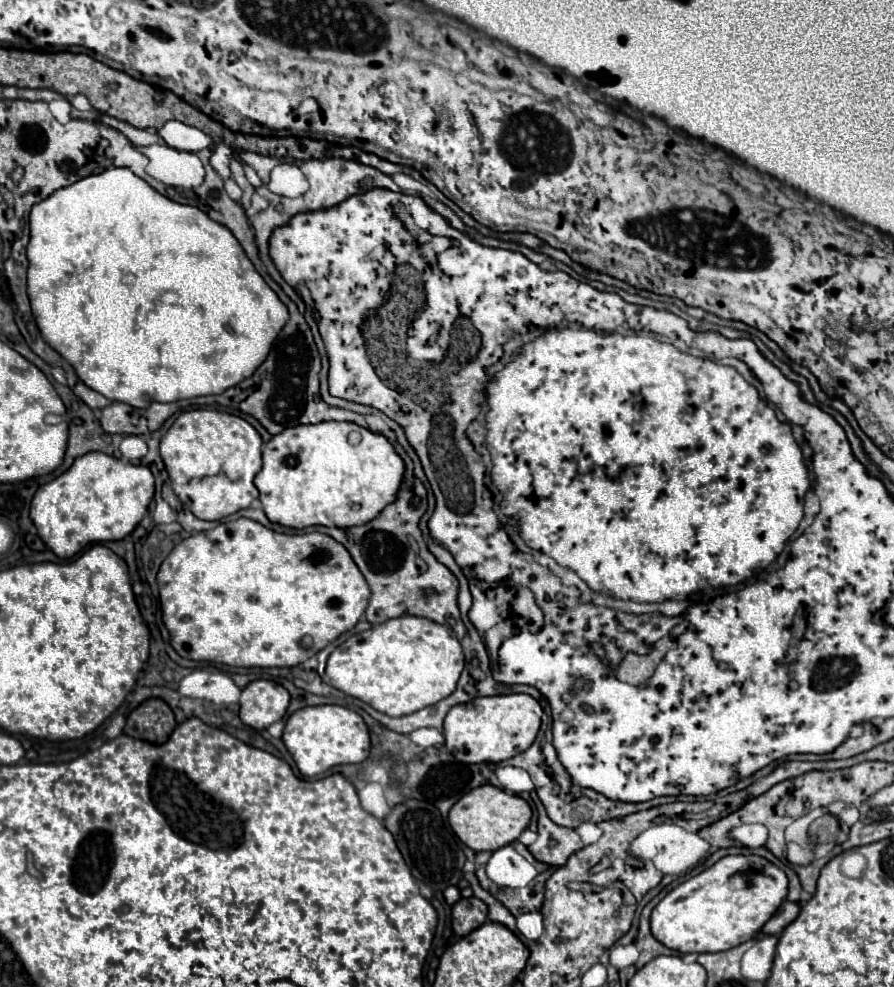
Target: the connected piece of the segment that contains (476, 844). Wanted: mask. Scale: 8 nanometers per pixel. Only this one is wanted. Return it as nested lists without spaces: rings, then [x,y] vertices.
[[[484,784],[478,786],[474,790],[470,790],[468,794],[464,794],[448,812],[448,822],[452,826],[452,830],[456,832],[456,836],[472,850],[486,850],[486,852],[494,852],[510,842],[514,842],[522,830],[526,830],[528,822],[530,822],[532,810],[528,806],[526,800],[522,800],[520,796],[506,792],[502,788]]]

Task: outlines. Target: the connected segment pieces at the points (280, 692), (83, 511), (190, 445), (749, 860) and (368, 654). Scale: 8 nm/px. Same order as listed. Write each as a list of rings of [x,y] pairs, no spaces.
[[[254,680],[242,690],[240,720],[254,730],[264,730],[282,720],[288,704],[290,694],[284,686],[270,680]]]
[[[88,452],[76,458],[62,476],[38,488],[30,504],[30,518],[52,552],[68,560],[94,542],[126,538],[144,518],[152,498],[154,476],[150,468],[104,452]]]
[[[215,409],[182,412],[160,440],[160,456],[176,496],[200,520],[222,520],[248,508],[256,498],[256,474],[262,470],[260,434],[240,416]]]
[[[724,856],[714,866],[706,868],[698,876],[682,882],[672,892],[668,892],[658,906],[652,910],[650,928],[654,932],[654,938],[662,942],[664,946],[678,950],[682,954],[688,952],[724,952],[730,950],[746,940],[752,940],[760,928],[770,920],[770,916],[780,908],[780,904],[786,900],[788,894],[788,878],[786,874],[760,856]]]
[[[400,616],[350,636],[327,660],[328,684],[388,716],[406,716],[436,704],[456,690],[464,668],[460,642],[438,622]]]

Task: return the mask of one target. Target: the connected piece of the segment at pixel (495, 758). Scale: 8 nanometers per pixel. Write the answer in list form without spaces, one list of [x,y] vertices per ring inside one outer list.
[[[504,694],[474,698],[472,702],[454,706],[443,723],[444,748],[454,754],[458,762],[498,764],[530,748],[540,730],[542,706],[530,694]]]

